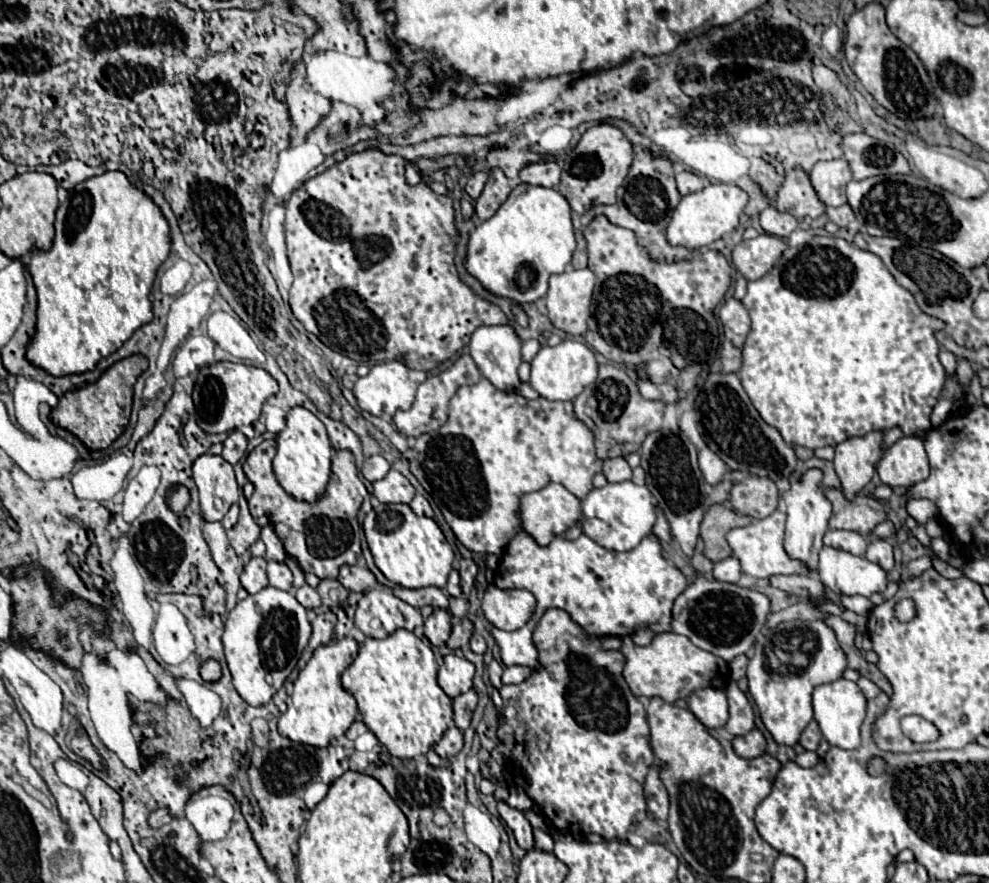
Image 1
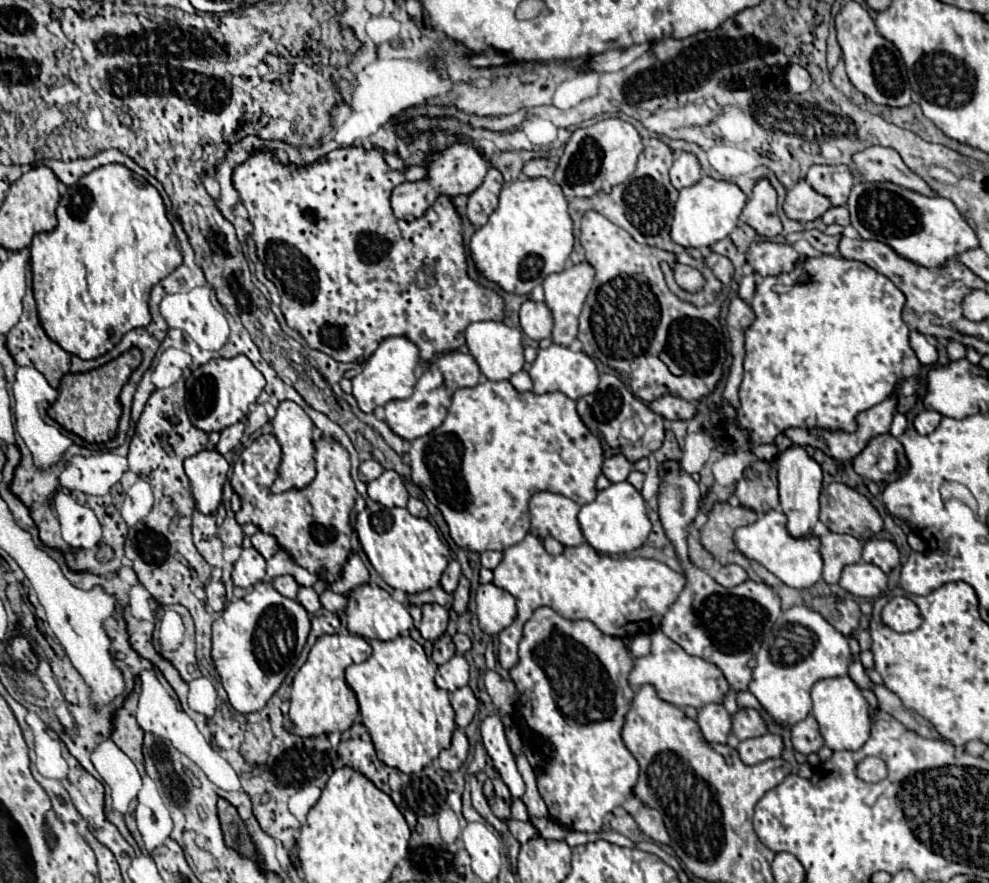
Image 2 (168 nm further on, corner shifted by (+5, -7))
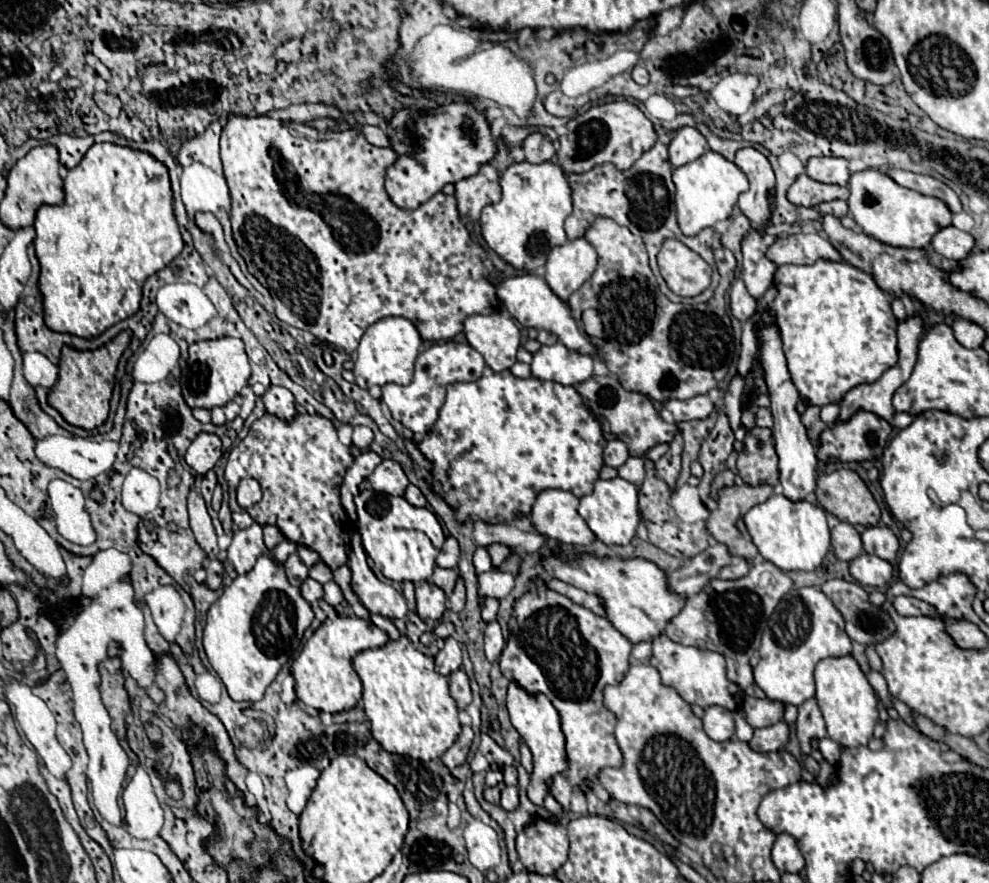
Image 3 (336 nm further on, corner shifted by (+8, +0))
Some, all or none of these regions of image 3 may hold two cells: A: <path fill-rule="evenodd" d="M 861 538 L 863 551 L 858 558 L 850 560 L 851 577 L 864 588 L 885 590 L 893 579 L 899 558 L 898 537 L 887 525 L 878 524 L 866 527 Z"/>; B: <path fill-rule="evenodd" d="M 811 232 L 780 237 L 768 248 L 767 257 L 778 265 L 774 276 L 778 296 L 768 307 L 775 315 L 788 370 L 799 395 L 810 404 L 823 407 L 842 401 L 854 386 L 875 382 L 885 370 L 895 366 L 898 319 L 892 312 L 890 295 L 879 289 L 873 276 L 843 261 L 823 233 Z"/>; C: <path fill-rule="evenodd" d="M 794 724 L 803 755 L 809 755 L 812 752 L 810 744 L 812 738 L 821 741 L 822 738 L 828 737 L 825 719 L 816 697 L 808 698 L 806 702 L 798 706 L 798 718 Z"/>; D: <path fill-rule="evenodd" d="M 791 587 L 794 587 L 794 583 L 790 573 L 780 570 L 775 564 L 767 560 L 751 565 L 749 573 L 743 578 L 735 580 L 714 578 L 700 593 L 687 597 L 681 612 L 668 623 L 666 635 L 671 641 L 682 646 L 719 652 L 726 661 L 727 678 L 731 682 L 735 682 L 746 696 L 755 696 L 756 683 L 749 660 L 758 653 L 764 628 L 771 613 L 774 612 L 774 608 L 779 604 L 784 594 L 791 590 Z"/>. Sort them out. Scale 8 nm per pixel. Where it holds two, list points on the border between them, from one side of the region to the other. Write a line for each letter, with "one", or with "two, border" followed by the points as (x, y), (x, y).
A: two, border (863, 551), (878, 555), (894, 564)
B: two, border (844, 261), (830, 261), (818, 258), (810, 264), (789, 263), (778, 265)
C: one
D: one

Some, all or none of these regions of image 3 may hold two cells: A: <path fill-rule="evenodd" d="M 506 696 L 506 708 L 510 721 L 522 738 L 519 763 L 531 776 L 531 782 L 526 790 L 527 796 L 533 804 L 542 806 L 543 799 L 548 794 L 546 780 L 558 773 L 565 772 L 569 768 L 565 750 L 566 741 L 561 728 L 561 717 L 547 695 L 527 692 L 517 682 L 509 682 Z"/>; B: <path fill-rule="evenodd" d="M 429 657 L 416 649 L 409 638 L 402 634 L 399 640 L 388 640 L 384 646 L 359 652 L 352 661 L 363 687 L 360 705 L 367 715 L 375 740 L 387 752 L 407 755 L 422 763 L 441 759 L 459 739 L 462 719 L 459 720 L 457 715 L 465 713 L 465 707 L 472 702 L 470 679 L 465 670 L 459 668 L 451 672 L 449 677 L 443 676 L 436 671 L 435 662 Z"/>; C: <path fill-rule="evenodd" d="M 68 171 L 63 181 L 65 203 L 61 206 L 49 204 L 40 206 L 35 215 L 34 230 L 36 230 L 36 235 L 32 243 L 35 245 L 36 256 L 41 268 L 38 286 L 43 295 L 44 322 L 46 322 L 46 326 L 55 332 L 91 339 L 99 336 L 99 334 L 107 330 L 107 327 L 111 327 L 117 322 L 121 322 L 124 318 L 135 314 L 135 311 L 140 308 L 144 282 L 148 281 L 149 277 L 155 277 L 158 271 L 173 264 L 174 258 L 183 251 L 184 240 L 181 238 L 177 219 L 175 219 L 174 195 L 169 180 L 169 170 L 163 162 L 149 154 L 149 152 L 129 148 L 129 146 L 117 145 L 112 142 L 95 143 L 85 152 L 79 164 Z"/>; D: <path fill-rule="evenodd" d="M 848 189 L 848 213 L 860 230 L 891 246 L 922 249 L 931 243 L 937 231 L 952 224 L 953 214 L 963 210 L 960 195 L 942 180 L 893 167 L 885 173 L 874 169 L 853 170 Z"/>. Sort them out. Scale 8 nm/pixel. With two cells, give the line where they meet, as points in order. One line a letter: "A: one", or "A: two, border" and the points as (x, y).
A: two, border (523, 741), (533, 761), (530, 775)
B: two, border (448, 677), (449, 693), (461, 712)
C: one
D: two, border (885, 173), (900, 185), (937, 197), (952, 214)

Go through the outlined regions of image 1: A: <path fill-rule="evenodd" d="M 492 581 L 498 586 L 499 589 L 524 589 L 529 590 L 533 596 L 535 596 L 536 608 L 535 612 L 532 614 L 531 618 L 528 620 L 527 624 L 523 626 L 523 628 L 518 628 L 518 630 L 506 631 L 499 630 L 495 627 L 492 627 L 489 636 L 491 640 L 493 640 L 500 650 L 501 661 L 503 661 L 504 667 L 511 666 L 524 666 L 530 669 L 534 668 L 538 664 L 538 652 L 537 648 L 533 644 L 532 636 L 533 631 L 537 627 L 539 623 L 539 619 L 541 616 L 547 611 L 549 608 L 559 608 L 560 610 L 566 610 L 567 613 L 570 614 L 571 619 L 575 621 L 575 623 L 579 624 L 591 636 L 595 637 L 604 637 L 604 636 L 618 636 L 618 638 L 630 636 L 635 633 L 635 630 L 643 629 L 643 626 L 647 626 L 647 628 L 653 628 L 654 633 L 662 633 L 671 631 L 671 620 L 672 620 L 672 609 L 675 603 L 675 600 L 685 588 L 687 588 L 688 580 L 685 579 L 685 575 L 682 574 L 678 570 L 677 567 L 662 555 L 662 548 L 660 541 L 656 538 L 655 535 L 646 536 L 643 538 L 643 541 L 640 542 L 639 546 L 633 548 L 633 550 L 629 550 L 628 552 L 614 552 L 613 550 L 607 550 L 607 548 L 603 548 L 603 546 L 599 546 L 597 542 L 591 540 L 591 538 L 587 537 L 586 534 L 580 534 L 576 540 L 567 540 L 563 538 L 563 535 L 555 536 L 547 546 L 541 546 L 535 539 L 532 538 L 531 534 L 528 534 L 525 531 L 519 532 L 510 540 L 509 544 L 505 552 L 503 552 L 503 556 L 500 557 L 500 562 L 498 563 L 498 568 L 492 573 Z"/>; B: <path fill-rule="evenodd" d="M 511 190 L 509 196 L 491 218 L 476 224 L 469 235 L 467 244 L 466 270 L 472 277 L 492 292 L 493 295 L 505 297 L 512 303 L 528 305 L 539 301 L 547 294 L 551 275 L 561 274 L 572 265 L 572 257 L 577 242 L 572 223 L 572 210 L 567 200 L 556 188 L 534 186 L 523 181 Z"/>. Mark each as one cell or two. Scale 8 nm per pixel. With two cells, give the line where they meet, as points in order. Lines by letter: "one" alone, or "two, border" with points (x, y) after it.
A: one
B: one

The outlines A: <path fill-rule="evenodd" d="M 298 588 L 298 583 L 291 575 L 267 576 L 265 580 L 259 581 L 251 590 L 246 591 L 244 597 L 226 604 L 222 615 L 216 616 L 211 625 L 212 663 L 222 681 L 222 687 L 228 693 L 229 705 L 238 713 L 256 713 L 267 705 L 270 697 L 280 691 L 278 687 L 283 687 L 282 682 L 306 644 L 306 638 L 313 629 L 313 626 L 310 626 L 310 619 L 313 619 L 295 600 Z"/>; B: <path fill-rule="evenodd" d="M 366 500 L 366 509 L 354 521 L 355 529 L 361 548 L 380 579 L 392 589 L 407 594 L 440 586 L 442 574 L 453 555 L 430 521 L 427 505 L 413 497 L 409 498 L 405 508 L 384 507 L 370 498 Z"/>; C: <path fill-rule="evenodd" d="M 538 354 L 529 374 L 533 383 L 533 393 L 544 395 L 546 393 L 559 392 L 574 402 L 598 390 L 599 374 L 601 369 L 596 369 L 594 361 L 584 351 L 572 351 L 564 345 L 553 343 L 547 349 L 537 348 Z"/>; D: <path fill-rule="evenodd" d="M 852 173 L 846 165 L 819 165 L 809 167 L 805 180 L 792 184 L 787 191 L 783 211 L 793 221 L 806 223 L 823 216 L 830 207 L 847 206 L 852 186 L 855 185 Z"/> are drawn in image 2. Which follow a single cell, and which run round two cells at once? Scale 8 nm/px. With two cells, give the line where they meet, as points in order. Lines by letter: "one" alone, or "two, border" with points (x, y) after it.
A: two, border (265, 581), (268, 581), (284, 596), (294, 599)
B: two, border (404, 508), (413, 516), (429, 519)
C: one
D: two, border (805, 179), (819, 193), (833, 205)

